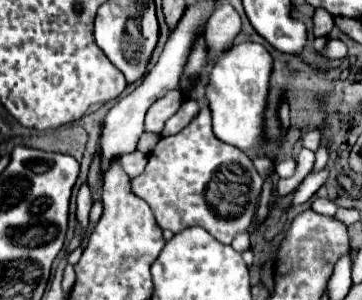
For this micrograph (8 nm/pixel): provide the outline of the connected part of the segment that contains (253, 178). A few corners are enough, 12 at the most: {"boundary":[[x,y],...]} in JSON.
{"boundary":[[204,105],[158,141],[132,191],[162,229],[228,245],[262,181]]}

